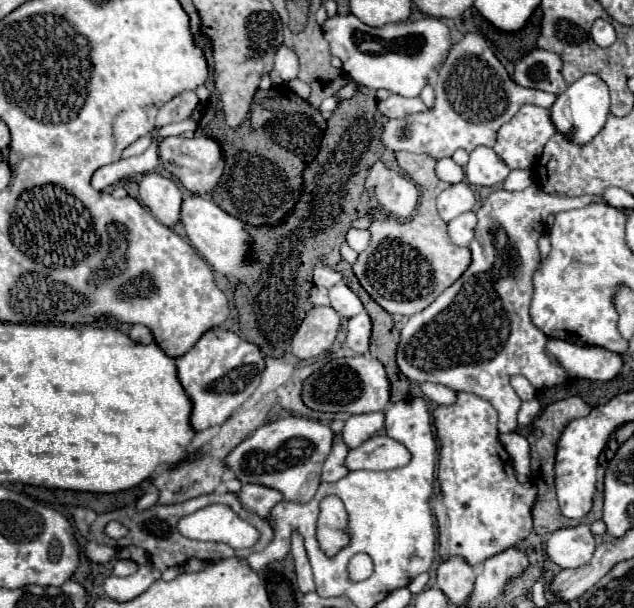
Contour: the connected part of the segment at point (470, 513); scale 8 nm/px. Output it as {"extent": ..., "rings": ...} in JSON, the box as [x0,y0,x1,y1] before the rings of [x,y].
{"extent":[433,392,537,566],"rings":[[[457,392],[457,400],[449,406],[437,406],[433,410],[433,424],[439,438],[439,464],[437,478],[441,486],[439,498],[433,502],[433,512],[439,524],[439,556],[463,558],[467,564],[475,566],[487,558],[515,546],[521,538],[533,532],[531,508],[537,498],[533,484],[519,484],[515,480],[515,470],[511,458],[499,440],[497,430],[497,410],[483,398],[467,392]]]}

